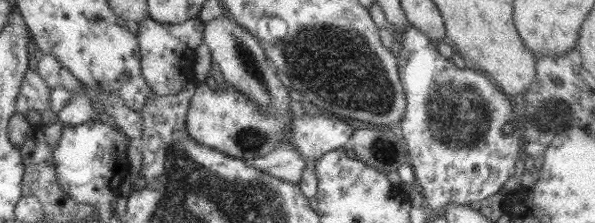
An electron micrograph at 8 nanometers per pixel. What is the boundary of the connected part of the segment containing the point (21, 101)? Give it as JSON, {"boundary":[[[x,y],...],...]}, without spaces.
{"boundary":[[[30,70],[22,80],[20,97],[16,101],[16,113],[26,115],[30,110],[36,110],[45,121],[51,119],[50,91],[39,73]]]}

